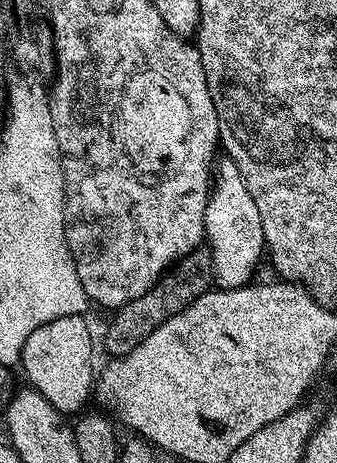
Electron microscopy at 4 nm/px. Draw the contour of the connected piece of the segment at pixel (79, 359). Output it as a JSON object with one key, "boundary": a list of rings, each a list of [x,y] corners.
{"boundary":[[[64,315],[44,323],[31,332],[21,351],[19,366],[28,378],[26,381],[64,416],[76,415],[85,408],[95,384],[93,338],[85,319],[84,315]]]}

